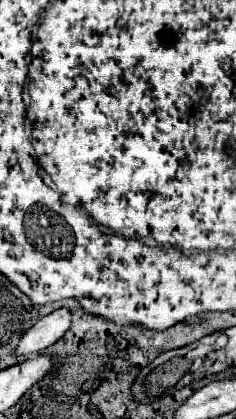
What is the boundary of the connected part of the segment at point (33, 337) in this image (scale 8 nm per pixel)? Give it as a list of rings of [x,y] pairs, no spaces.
[[[61,307],[51,315],[39,319],[19,341],[17,353],[19,355],[37,355],[45,351],[49,345],[59,341],[65,331],[71,327],[71,309]]]

